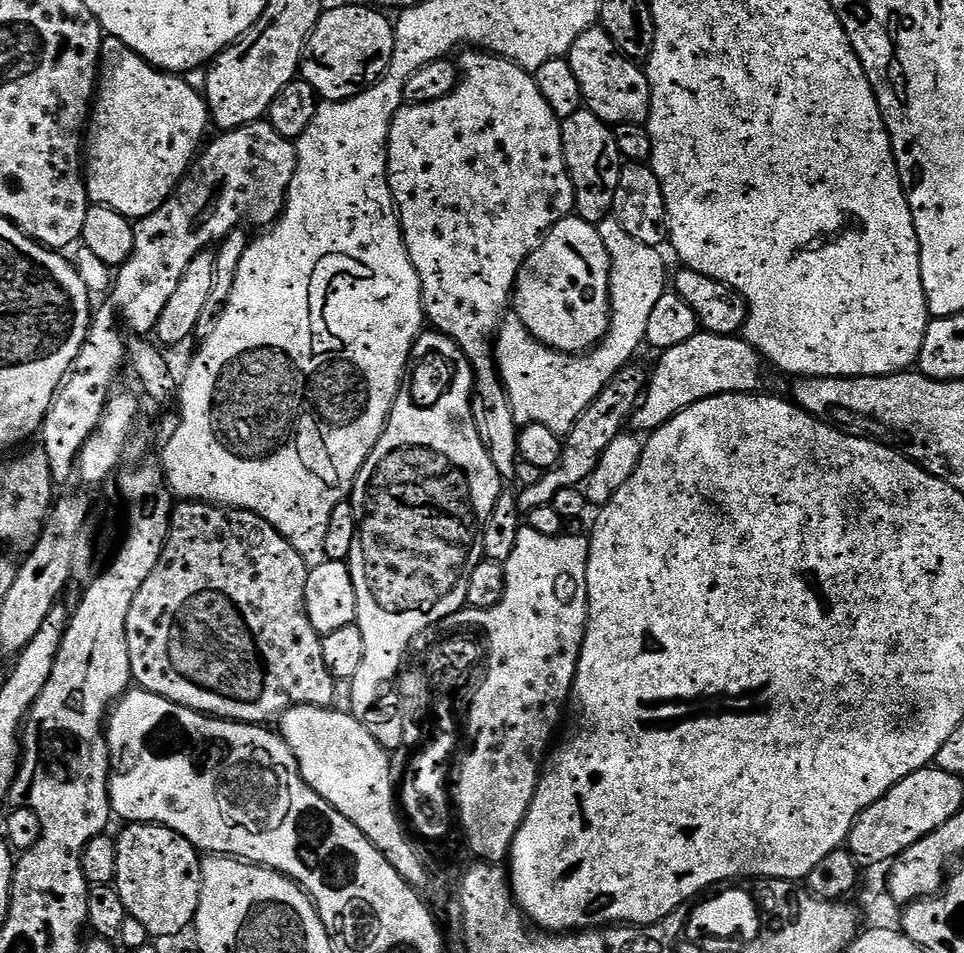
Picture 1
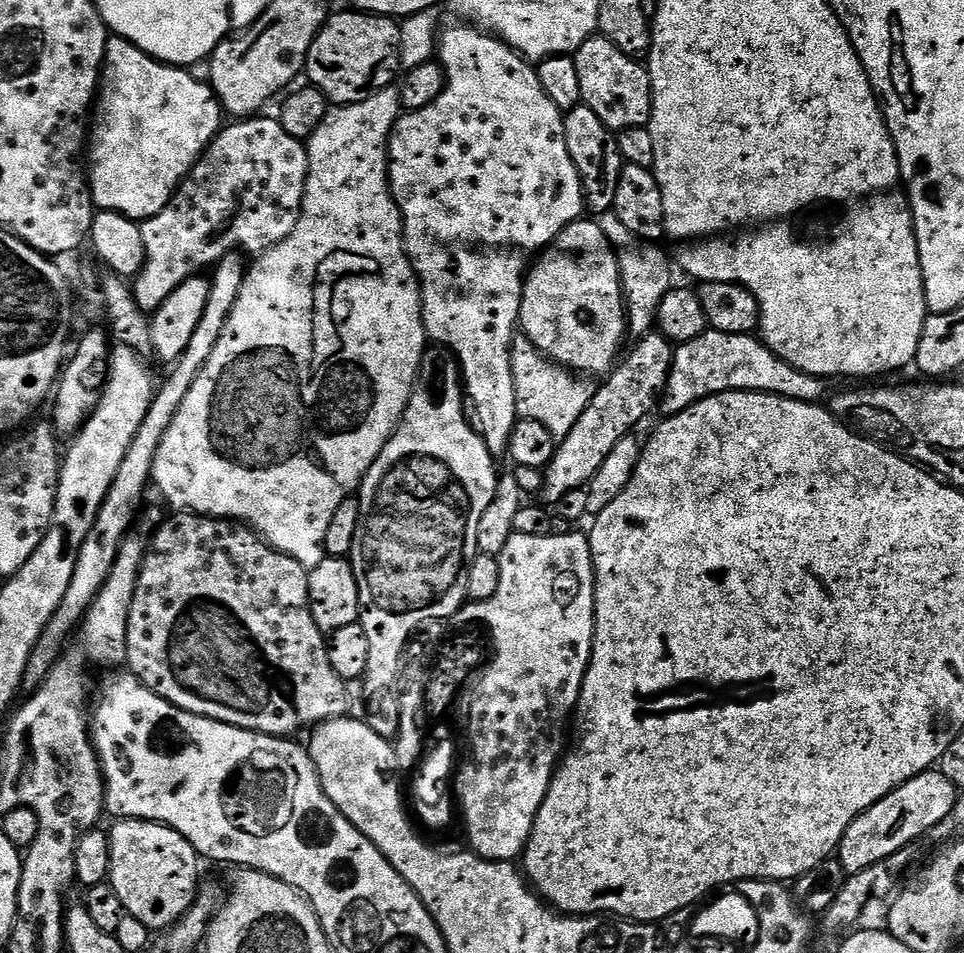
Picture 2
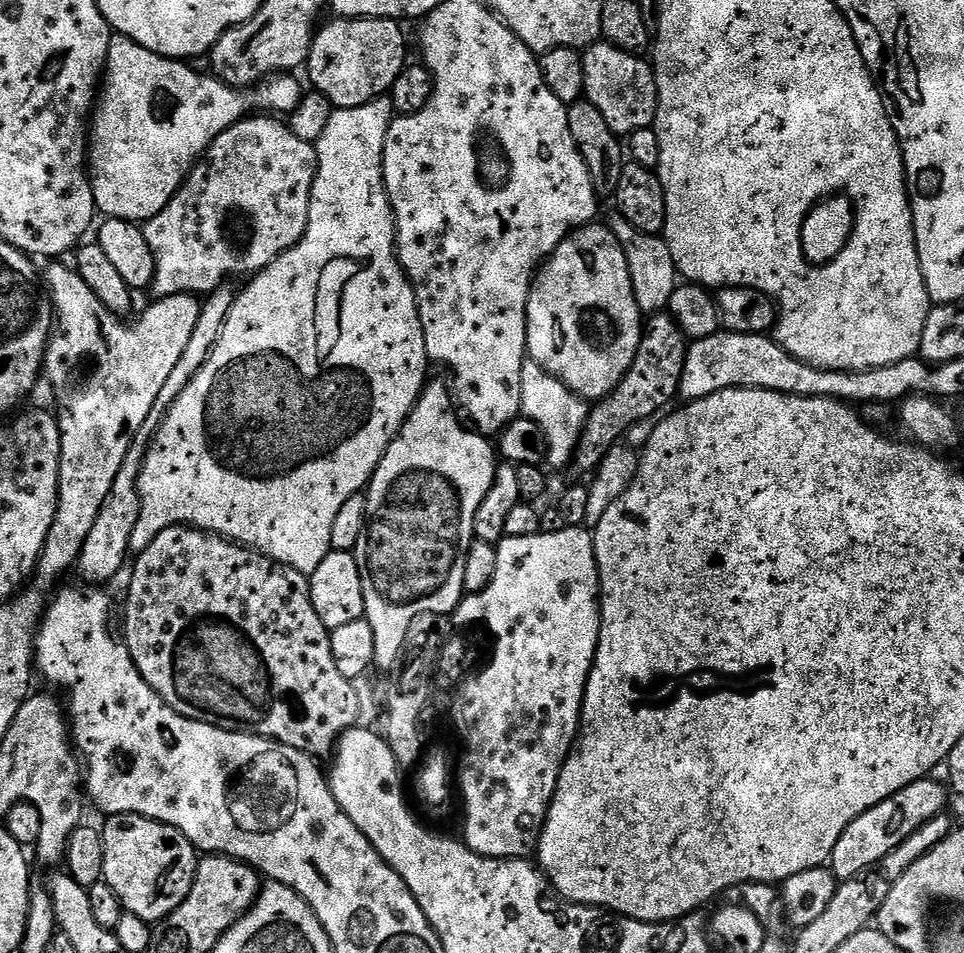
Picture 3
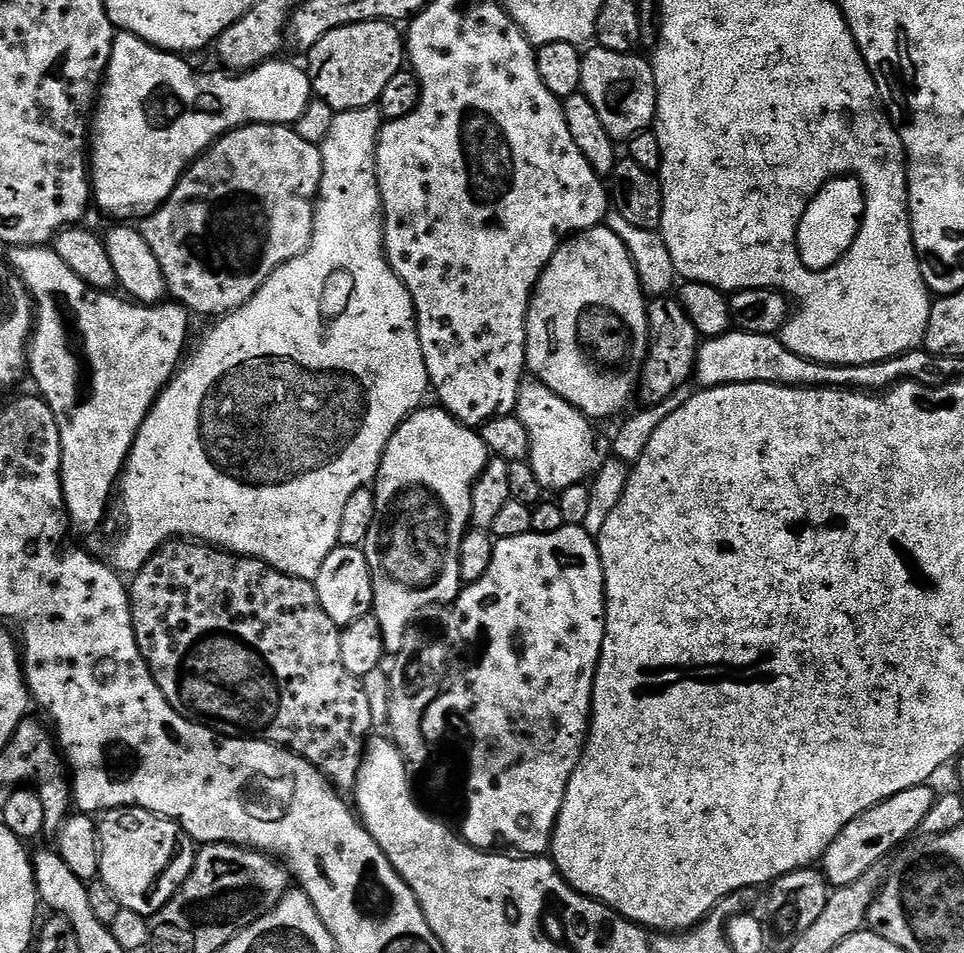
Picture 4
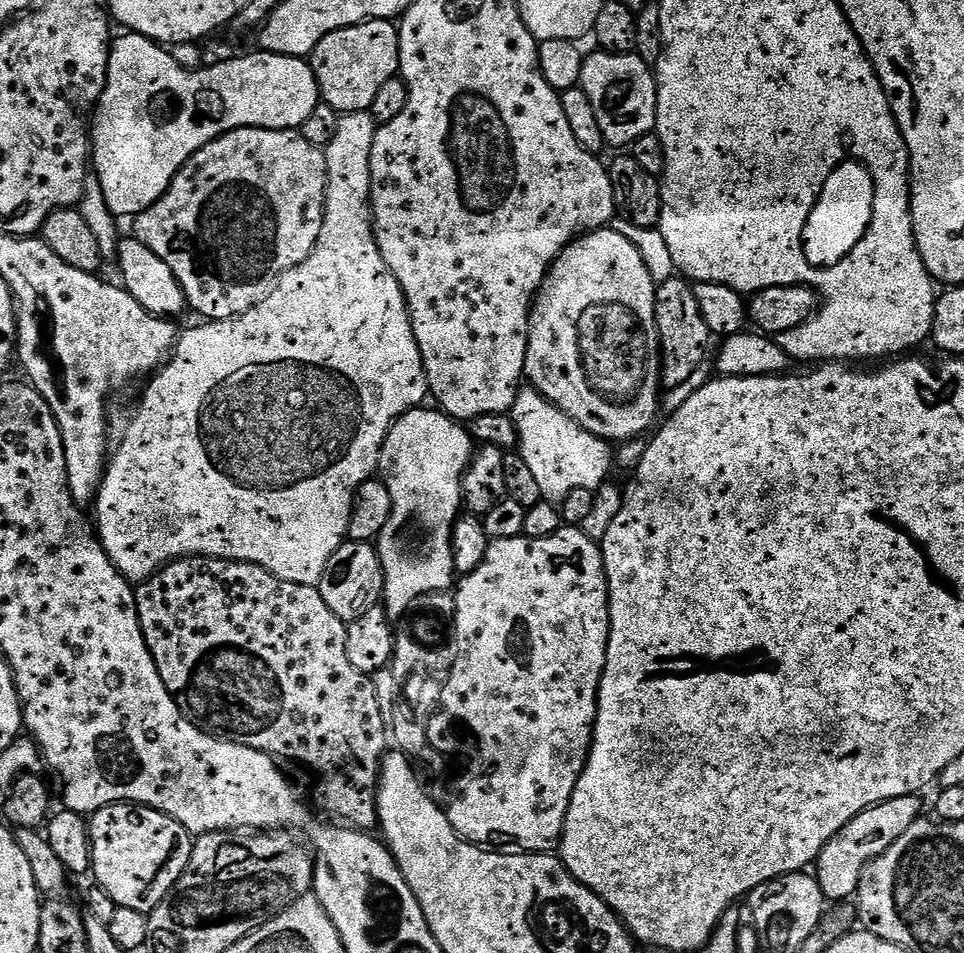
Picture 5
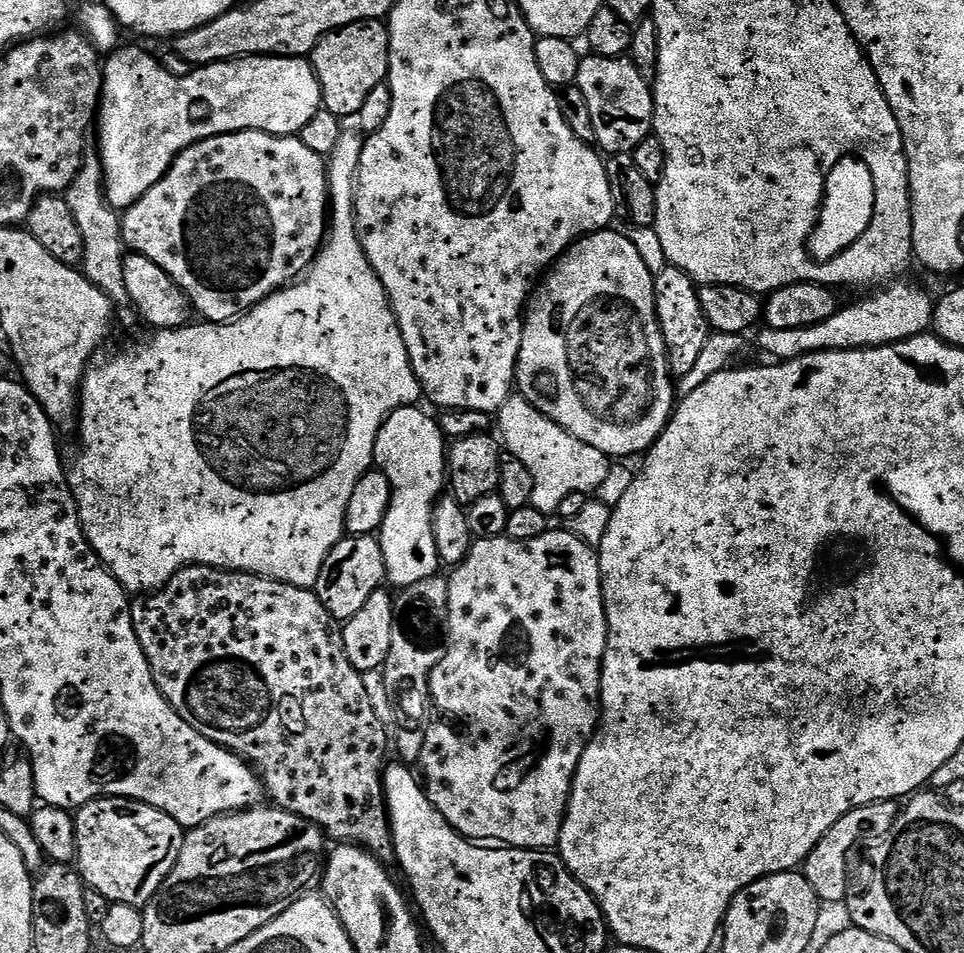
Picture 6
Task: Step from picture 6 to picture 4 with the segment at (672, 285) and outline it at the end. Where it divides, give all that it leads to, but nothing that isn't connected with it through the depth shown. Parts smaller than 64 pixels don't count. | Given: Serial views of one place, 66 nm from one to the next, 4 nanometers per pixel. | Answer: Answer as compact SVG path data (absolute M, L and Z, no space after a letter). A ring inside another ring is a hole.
M675 295L655 297L648 306L648 356L644 359L644 375L638 385L639 395L653 405L660 404L683 384L693 379L696 355L702 343L700 331L690 322L690 314Z

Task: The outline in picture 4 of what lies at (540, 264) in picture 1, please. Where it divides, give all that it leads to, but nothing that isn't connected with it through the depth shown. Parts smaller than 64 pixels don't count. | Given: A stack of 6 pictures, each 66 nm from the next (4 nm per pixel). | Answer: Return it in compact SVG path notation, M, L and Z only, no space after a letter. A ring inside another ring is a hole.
M606 226L599 228L588 228L584 232L578 232L574 236L568 237L561 244L558 251L550 258L550 262L544 267L544 272L540 276L540 281L532 289L532 301L528 304L528 341L526 342L526 368L535 379L541 380L554 394L566 398L570 406L578 409L583 416L587 416L593 422L608 420L611 416L616 416L619 412L624 412L628 408L628 403L638 392L638 385L641 376L644 375L644 359L648 356L648 306L649 301L644 295L644 288L640 285L640 279L636 273L634 262L618 234Z

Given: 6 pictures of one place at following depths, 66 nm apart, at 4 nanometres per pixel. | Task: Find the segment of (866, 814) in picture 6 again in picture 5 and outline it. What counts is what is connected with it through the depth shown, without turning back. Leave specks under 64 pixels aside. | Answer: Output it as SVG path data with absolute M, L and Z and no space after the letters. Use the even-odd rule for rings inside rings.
M919 795L903 796L893 800L883 800L880 804L875 804L873 808L862 810L826 846L820 851L820 857L816 859L814 865L814 875L816 881L822 886L822 894L825 901L848 902L855 897L860 887L860 875L864 873L864 867L874 859L881 856L916 820L921 819Z

